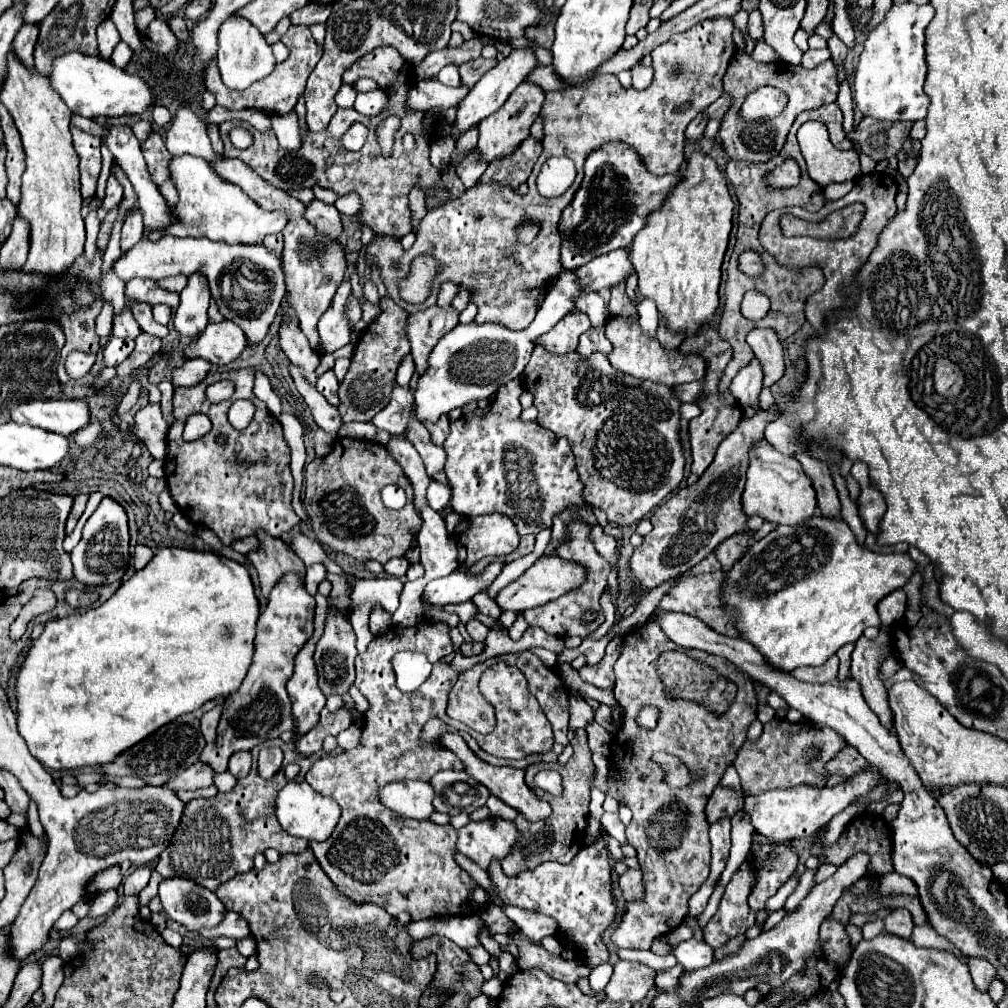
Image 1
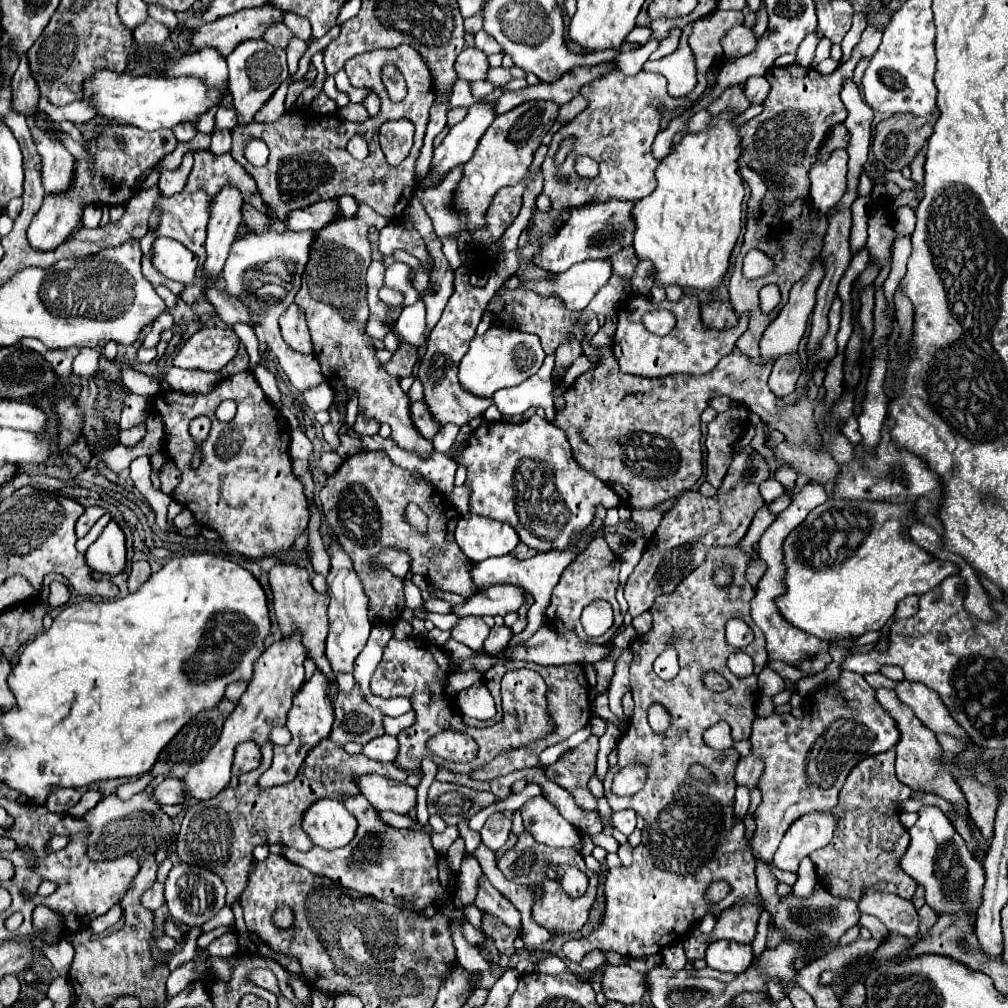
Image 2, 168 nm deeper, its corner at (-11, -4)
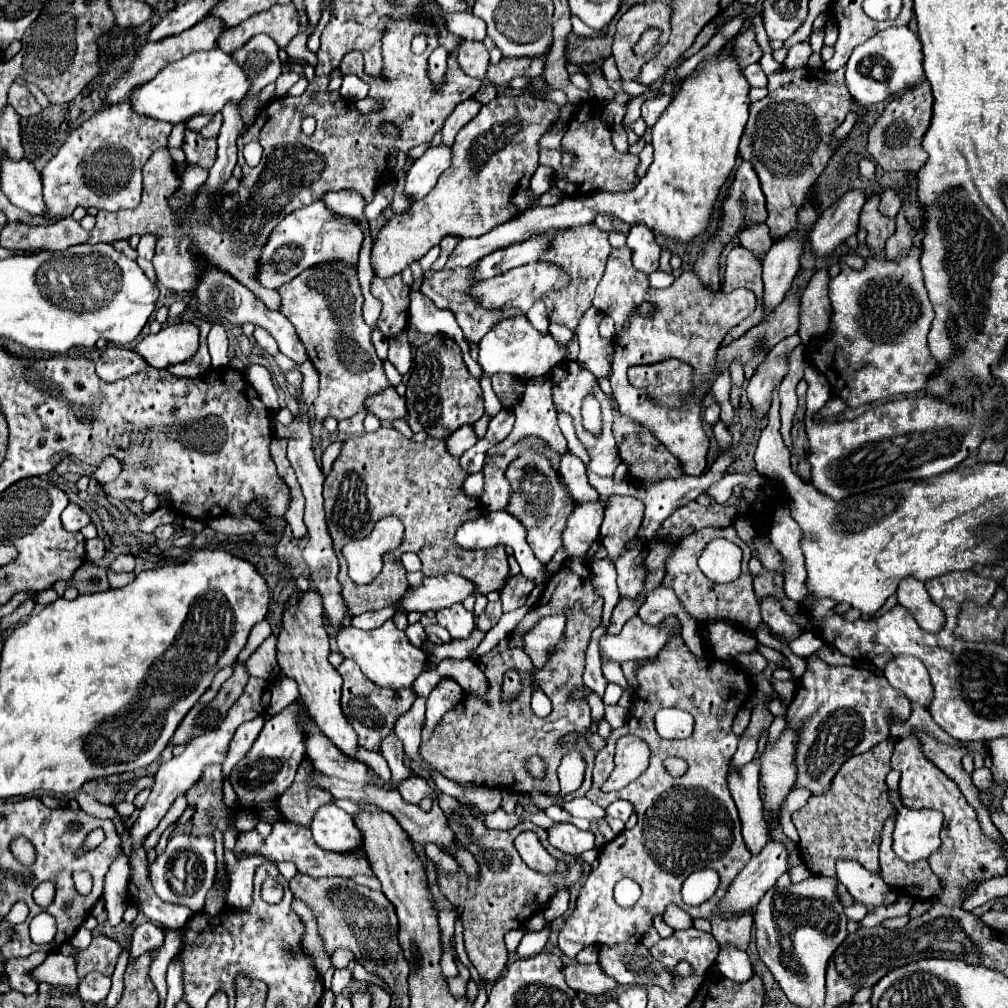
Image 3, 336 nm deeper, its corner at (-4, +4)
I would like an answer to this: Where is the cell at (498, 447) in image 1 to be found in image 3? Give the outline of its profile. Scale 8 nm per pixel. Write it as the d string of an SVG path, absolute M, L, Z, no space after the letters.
M523 450L505 470L505 478L513 484L513 498L509 500L507 512L513 514L527 530L527 544L531 546L533 554L547 564L557 548L561 546L561 530L565 530L565 522L569 514L573 514L573 498L567 494L565 486L559 480L557 470L541 454L541 450Z

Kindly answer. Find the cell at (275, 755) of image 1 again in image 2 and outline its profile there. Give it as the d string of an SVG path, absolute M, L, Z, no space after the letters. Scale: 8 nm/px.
M314 672L314 676L300 688L300 692L294 696L294 704L288 712L286 718L286 728L292 734L290 744L286 746L274 746L274 760L272 766L260 776L258 786L260 788L272 788L272 786L282 786L288 784L296 778L306 754L324 738L328 738L330 730L332 730L332 722L334 722L334 710L332 710L332 700L328 698L328 678L322 676L322 672Z

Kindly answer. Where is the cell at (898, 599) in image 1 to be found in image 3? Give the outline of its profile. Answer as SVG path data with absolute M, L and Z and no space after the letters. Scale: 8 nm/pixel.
M905 578L897 588L897 600L915 616L921 630L935 632L945 626L943 610L931 602L923 582L915 578Z

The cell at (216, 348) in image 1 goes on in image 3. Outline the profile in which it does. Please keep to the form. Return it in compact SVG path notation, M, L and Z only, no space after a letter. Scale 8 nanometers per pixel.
M191 322L171 324L157 334L145 336L137 346L139 352L153 368L169 368L187 362L199 350L199 328Z

